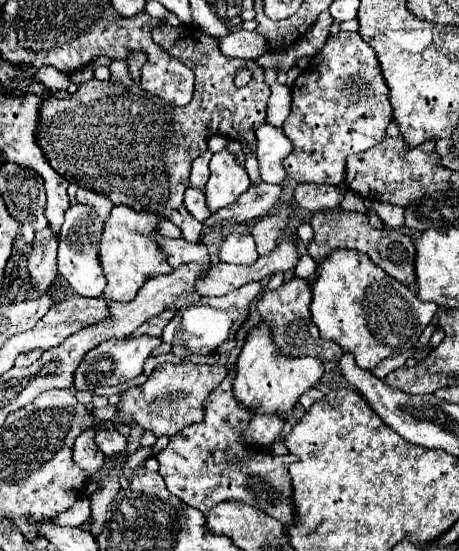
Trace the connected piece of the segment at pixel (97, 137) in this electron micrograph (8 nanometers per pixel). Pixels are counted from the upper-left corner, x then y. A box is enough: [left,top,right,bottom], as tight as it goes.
[37,24,271,242]

